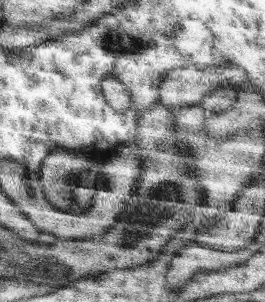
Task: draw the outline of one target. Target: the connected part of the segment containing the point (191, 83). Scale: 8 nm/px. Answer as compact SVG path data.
M194 66L184 67L183 69L172 70L164 77L159 86L159 104L168 108L188 107L201 104L203 98L210 92L214 92L224 80L230 81L233 88L246 89L247 76L242 68L238 66L218 66L218 68L194 68Z

